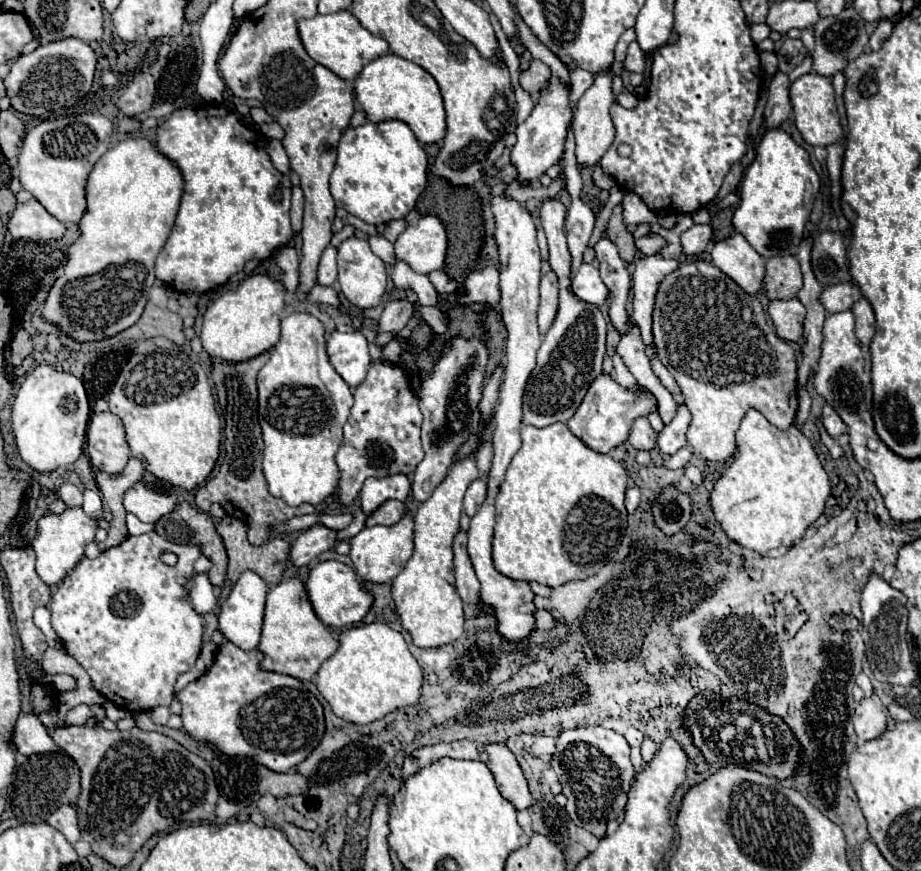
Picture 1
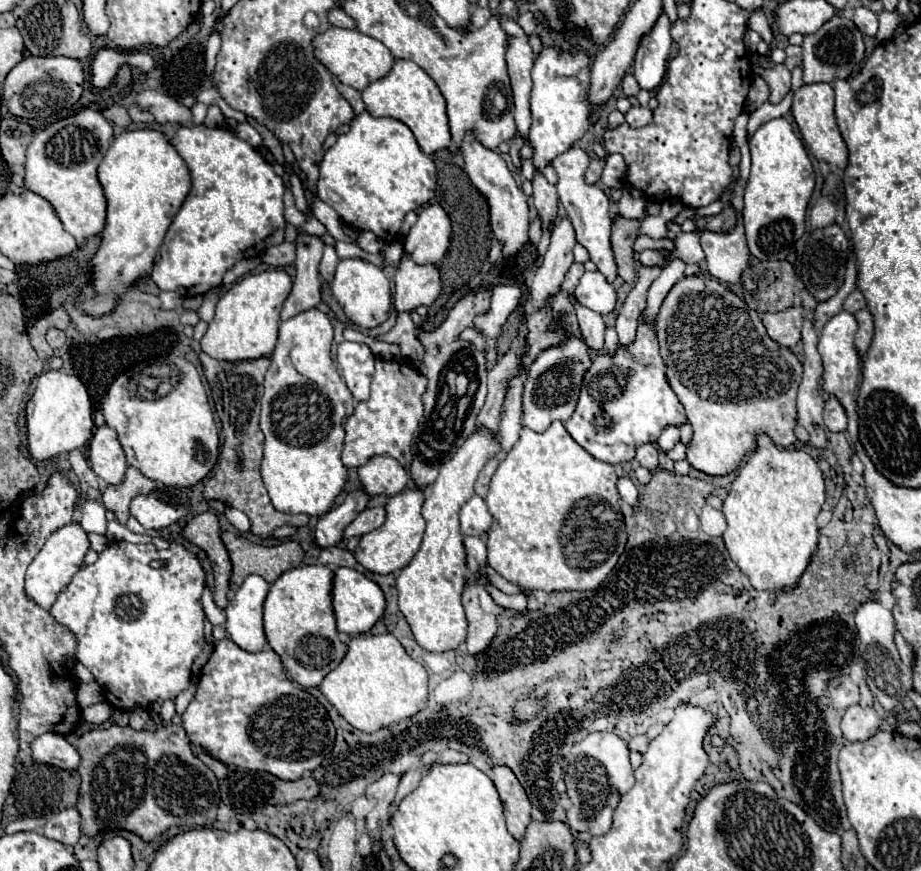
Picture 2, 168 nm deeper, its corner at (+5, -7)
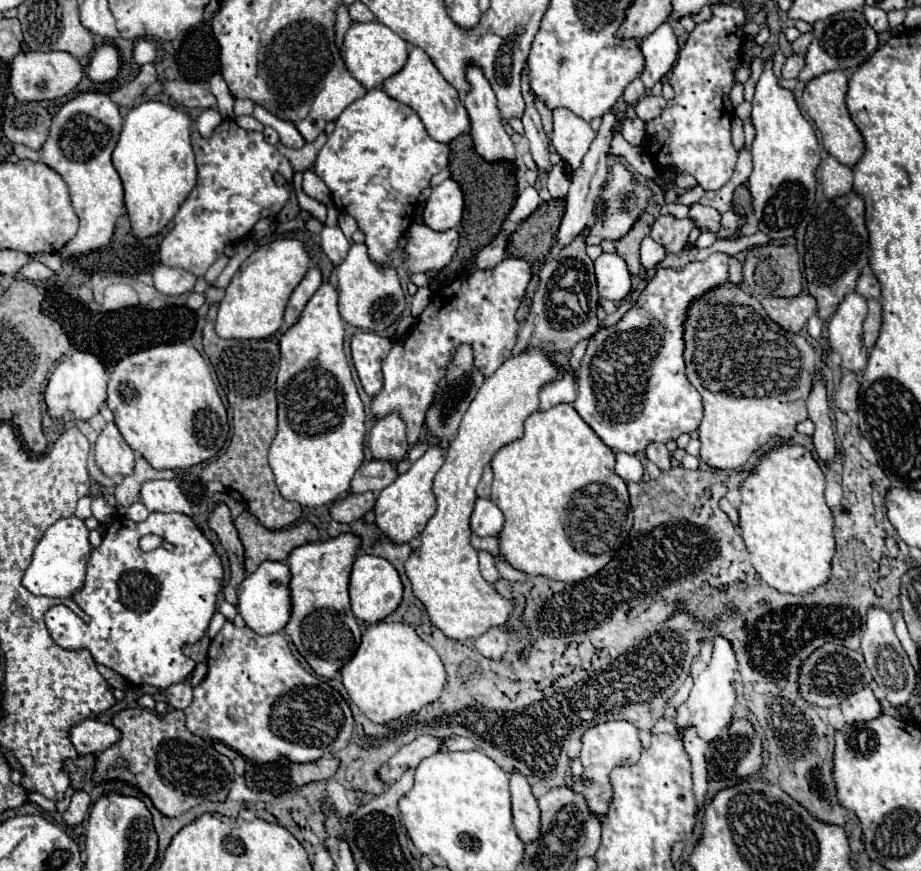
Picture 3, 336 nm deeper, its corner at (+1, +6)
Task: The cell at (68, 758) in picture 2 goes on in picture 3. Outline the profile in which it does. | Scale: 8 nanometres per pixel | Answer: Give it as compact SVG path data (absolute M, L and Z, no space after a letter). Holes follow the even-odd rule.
M87 719L71 729L71 741L79 755L101 753L119 739L121 731L117 727L113 727L111 723L101 723L97 719Z

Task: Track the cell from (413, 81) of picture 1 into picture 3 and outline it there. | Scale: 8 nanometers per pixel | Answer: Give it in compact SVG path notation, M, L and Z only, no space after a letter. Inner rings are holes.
M413 47L409 51L409 59L405 67L383 83L383 91L387 91L393 99L409 105L421 117L427 133L439 143L451 143L455 137L471 129L469 113L461 103L457 89L443 79L443 75L437 71L429 55L419 47Z

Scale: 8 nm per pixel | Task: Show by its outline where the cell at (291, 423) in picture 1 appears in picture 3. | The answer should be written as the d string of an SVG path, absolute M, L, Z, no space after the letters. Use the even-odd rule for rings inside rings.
M323 283L317 293L309 299L307 307L303 309L299 321L289 327L283 335L281 335L281 341L279 341L279 347L281 347L281 367L279 367L279 373L277 373L277 401L279 401L279 429L277 429L277 435L271 443L271 451L269 451L269 465L275 473L275 481L277 481L277 487L281 491L281 495L289 501L297 501L301 505L307 505L307 507L319 507L319 505L327 505L335 499L341 497L341 493L349 493L351 489L351 479L355 475L355 471L361 467L363 463L363 457L365 457L365 411L363 411L363 401L359 399L359 393L357 393L357 387L353 383L353 377L351 377L351 369L349 369L349 363L347 363L347 357L345 357L345 351L343 351L343 337L345 337L345 321L343 317L339 315L339 309L337 309L337 289L331 285L331 283Z

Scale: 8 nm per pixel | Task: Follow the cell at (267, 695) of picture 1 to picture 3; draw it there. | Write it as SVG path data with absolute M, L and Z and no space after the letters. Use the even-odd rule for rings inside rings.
M227 621L211 641L207 663L207 677L193 689L193 703L185 709L185 727L193 735L223 741L239 755L263 763L279 757L309 763L347 747L355 725L347 701L325 679L305 671L285 635L263 637Z

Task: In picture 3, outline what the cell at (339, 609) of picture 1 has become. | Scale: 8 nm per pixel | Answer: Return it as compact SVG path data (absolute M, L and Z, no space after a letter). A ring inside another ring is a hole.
M359 555L351 571L349 595L351 595L351 609L355 617L363 623L377 623L399 607L403 599L403 583L399 579L397 569L387 559L375 555Z

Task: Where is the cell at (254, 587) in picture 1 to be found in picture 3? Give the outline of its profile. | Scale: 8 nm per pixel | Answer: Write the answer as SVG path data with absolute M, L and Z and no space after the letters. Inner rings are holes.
M265 561L259 569L243 579L239 585L239 613L243 615L245 623L259 635L271 635L281 631L291 617L291 591L289 591L291 573L285 563Z

